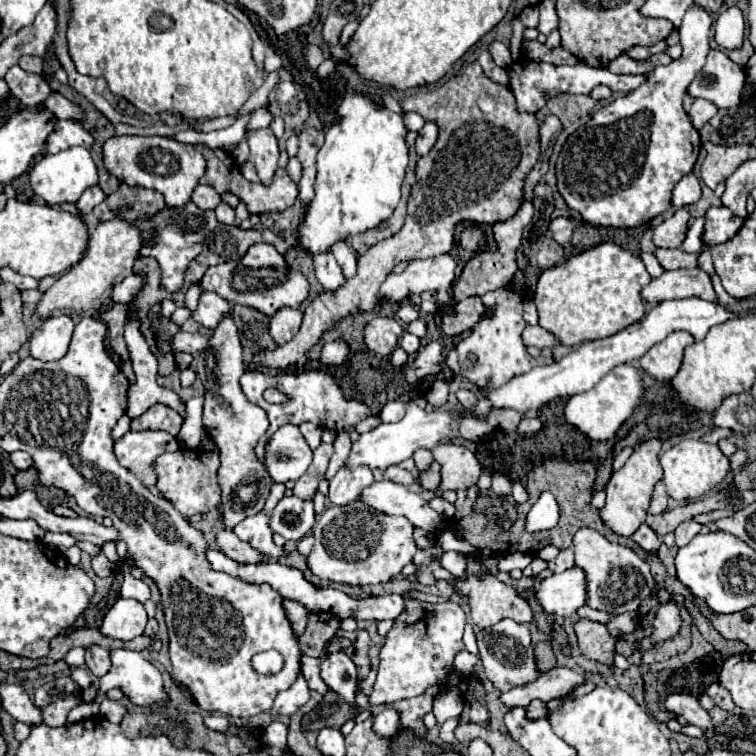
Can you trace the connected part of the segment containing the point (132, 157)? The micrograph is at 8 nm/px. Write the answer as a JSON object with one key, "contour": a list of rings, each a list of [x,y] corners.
{"contour":[[[113,137],[105,143],[103,157],[107,171],[127,185],[143,185],[161,191],[169,209],[185,207],[191,201],[191,195],[207,169],[207,161],[197,147],[177,143],[169,137]]]}

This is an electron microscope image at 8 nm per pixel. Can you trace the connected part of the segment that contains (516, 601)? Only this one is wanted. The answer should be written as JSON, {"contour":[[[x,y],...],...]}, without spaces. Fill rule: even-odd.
{"contour":[[[467,557],[467,561],[469,561],[469,577],[467,577],[467,581],[459,579],[459,589],[469,597],[471,619],[479,629],[487,629],[507,617],[515,619],[517,623],[531,623],[533,621],[533,611],[531,611],[529,603],[517,593],[515,587],[501,583],[493,575],[485,575],[483,579],[477,579],[477,561],[473,557]]]}

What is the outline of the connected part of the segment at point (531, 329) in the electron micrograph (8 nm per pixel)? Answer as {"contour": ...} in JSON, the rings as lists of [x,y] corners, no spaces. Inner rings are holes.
{"contour":[[[527,325],[525,331],[523,331],[523,341],[525,341],[527,345],[535,345],[535,347],[539,347],[539,349],[559,345],[559,339],[557,339],[553,333],[549,333],[549,331],[545,331],[543,327],[539,327],[539,325]]]}

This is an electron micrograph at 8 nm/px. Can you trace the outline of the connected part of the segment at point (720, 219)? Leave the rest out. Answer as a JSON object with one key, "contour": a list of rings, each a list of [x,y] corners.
{"contour":[[[711,207],[705,215],[705,241],[709,245],[729,241],[731,237],[737,235],[737,231],[743,227],[745,219],[737,217],[731,209],[727,207]]]}

